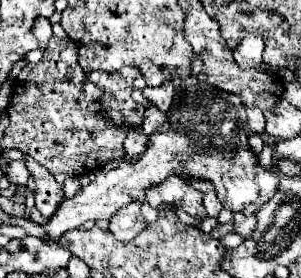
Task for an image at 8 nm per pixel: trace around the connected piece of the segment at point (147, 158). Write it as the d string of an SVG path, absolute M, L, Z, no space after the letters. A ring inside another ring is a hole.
M197 83L181 91L181 97L175 99L167 117L169 131L155 133L137 163L125 159L107 163L87 187L81 187L75 197L59 203L57 213L43 225L47 241L59 241L65 231L81 227L89 219L111 219L111 213L129 205L133 199L146 204L147 224L154 222L158 212L148 205L146 191L153 183L161 183L173 173L211 181L221 205L233 213L243 211L253 215L275 195L279 189L279 175L261 167L259 157L249 149L245 107L237 95L219 91L207 83Z

